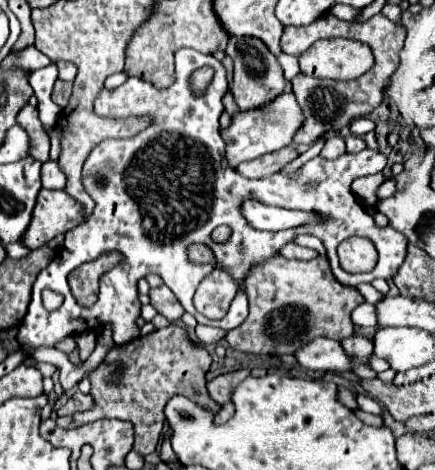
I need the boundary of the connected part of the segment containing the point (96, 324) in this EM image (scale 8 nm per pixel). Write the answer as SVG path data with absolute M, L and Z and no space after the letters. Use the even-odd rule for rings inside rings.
M180 48L176 52L176 80L166 90L150 86L150 82L140 78L128 78L128 82L116 90L102 90L94 102L94 110L104 118L128 118L128 116L148 116L150 124L134 138L106 138L102 140L88 156L82 182L86 192L94 198L94 214L66 232L64 250L56 262L50 262L36 278L32 288L32 302L28 314L22 320L16 340L22 346L24 354L30 354L36 348L56 346L68 336L78 336L98 328L112 328L112 338L116 344L126 344L132 338L140 336L136 318L140 318L140 300L136 284L148 274L158 274L164 284L176 294L180 304L188 314L192 314L198 324L218 326L232 330L242 324L248 316L248 298L244 294L244 278L250 272L250 266L266 262L280 252L280 248L292 242L298 234L312 234L320 238L326 246L328 260L338 282L348 286L358 286L360 282L372 282L374 278L394 278L398 266L406 260L406 238L394 232L390 226L380 228L356 202L356 196L350 190L354 178L370 176L380 172L386 166L386 156L376 150L362 150L358 154L344 154L336 160L326 160L316 156L298 168L292 176L272 174L260 180L248 180L236 170L228 168L224 158L224 140L218 132L218 118L224 112L222 98L228 92L226 70L220 60L210 54L196 52L192 48ZM210 66L214 68L214 78L202 94L196 94L190 86L190 76L194 70ZM246 198L256 198L262 204L294 208L294 210L312 210L326 218L322 224L302 226L282 232L264 232L252 228L240 206ZM220 224L230 226L232 234L226 242L214 242L212 230ZM350 236L370 238L378 250L378 264L368 274L350 274L340 268L336 248L342 240ZM192 242L202 242L210 246L216 254L216 264L190 264L184 256L184 248ZM104 250L120 250L126 260L122 266L106 272L100 278L100 292L92 308L82 308L76 304L70 294L66 276L80 266L82 262L98 258ZM214 269L226 270L230 276L238 276L240 290L234 296L228 314L222 320L210 320L196 312L192 304L194 290L200 280ZM42 290L54 290L64 296L60 308L48 312L42 306Z

